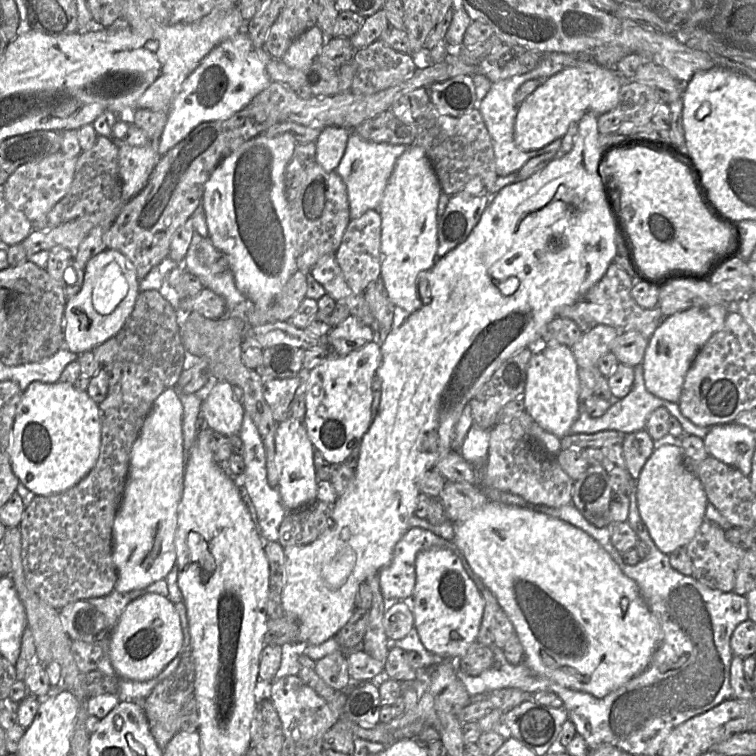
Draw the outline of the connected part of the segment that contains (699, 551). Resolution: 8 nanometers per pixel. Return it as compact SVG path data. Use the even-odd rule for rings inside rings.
M705 519L694 538L686 546L686 552L693 564L691 576L709 588L722 592L732 592L740 561L746 551L748 549L740 548L731 543L725 536L725 530L719 525Z

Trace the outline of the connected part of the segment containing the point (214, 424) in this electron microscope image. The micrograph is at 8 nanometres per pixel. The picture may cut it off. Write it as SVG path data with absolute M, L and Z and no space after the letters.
M211 379L209 392L201 406L204 425L226 437L239 434L245 409L235 399L233 386L225 381Z

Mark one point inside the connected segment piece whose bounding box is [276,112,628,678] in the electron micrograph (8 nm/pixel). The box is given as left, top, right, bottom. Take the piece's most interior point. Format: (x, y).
(543, 242)

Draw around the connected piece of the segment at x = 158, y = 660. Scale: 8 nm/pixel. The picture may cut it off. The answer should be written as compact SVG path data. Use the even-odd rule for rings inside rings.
M148 593L126 607L112 632L110 657L116 676L137 682L151 680L180 654L183 643L184 634L175 604L167 597Z

